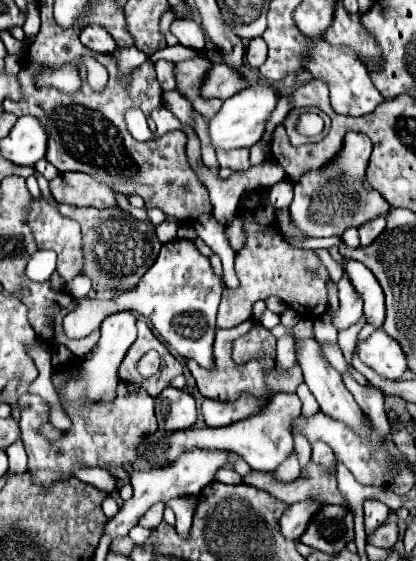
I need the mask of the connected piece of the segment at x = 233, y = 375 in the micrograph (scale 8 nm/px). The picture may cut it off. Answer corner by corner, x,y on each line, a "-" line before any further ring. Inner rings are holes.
246,320
242,324
238,324
236,328
230,328
230,330
216,330
216,338
214,338
214,346
212,346
212,352
214,352
214,368
202,368
198,366
194,360
186,360
186,366
188,370
192,372
198,388
200,388
200,394
202,396
208,396
208,398
216,398
216,400
236,400
240,394
248,392
248,394
254,394
258,398
270,398
272,392
266,388
265,383
265,371
272,369
272,366
276,364
274,360
270,358
260,358
260,360
252,360
252,362
246,362
246,364
236,364
232,360
232,342
246,334
250,328
254,326
252,320

